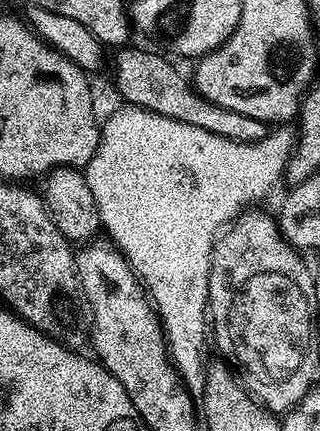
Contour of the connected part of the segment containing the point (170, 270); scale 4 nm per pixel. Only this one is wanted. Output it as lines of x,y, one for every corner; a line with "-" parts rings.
130,105
120,106
120,111
115,111
107,120
102,120
99,132
99,144
97,153
87,163
85,174
89,181
89,190
93,193
93,201
97,201
100,224
105,228
105,235
110,242
118,247
119,252
129,261
129,265
135,271
135,276
147,289
151,296
151,302
155,304
155,311
163,322
163,336
167,338
167,349
171,353
171,362
175,364
175,370
179,372
180,379
192,393
202,392
207,380
207,343
209,347
209,308
207,294
209,293
209,273
211,272
211,254
215,248
217,236
232,221
239,218
244,211
248,210
258,199
263,199
275,187
278,179
282,180
285,175
287,160
295,149
297,131
291,125
279,125
268,134
267,138
259,143
242,143
241,141
229,141
229,137
221,137
217,133
209,133
209,129
201,129
197,125
189,125
185,121
177,121
173,117
158,115
152,111
146,111
141,107

